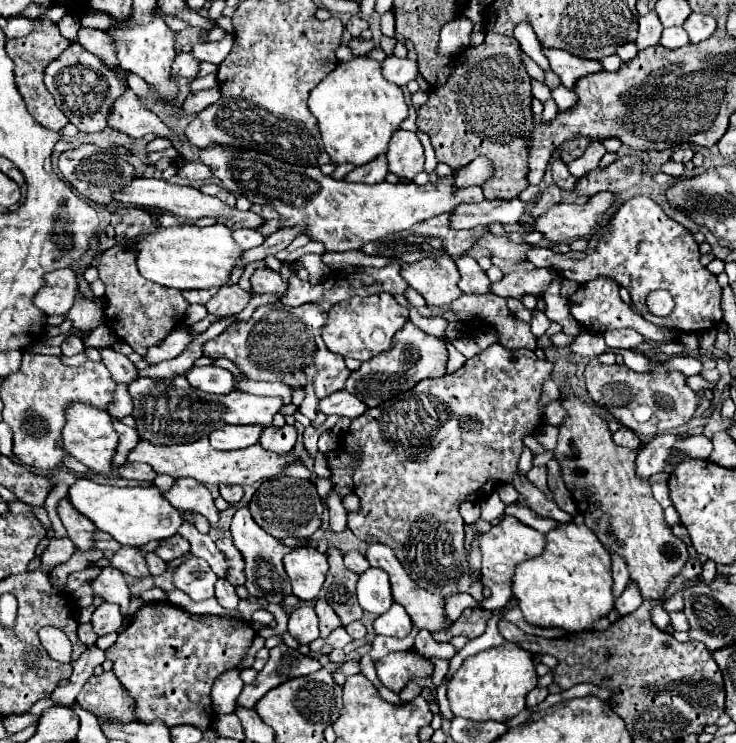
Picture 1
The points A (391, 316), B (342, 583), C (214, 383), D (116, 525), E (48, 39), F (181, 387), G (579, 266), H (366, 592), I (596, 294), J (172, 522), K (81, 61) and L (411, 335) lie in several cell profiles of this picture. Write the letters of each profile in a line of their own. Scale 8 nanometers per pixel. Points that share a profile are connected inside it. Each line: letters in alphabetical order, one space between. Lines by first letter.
A
B
C
D J
E
F
G
H
I
K
L

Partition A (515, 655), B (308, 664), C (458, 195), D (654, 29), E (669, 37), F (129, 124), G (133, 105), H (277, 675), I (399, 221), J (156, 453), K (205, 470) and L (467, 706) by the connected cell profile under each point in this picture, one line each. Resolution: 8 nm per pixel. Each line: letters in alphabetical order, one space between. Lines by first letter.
A L
B H
C I
D
E
F G
J K

